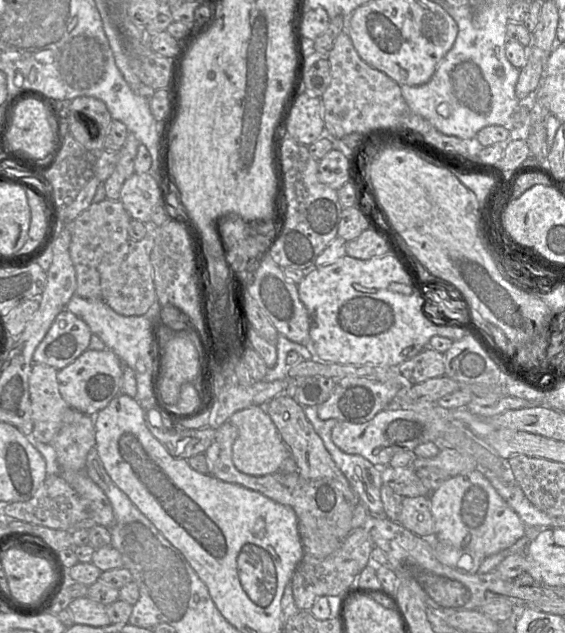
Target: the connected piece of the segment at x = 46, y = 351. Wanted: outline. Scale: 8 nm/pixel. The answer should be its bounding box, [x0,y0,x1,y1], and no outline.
[33,309,91,370]

